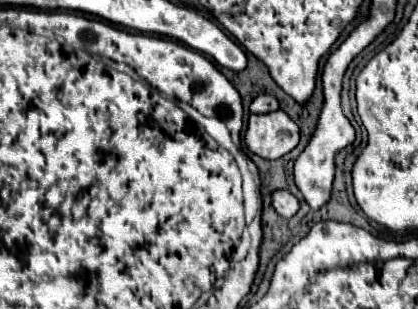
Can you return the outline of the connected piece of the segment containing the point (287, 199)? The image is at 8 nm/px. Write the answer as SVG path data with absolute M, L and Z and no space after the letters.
M279 189L273 193L273 207L281 217L291 219L299 211L299 201L289 191Z

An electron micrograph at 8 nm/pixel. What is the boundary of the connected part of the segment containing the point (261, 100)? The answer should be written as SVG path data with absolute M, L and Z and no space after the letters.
M259 95L251 103L251 113L271 113L279 109L279 101L273 95Z

